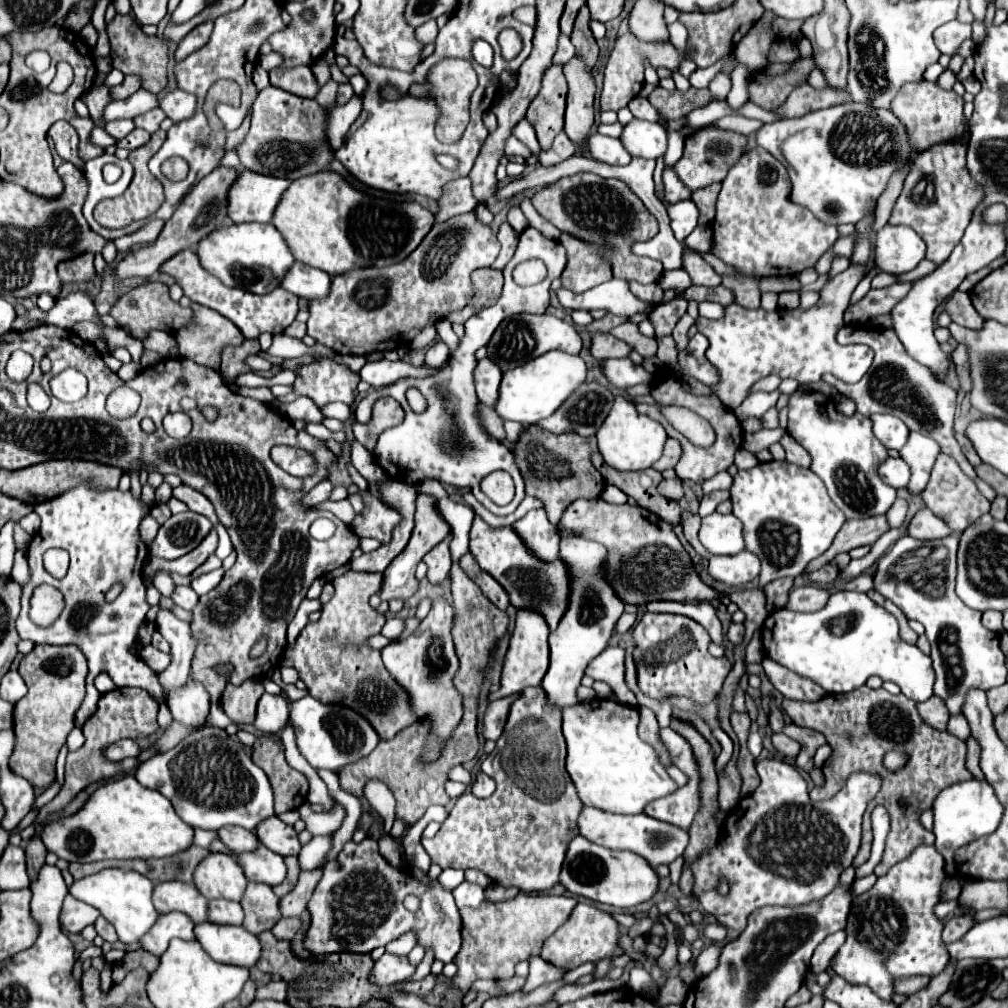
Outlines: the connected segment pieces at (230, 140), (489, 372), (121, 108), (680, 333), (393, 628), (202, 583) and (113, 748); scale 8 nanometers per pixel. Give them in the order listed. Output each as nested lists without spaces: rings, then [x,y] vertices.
[[[250,113],[246,115],[246,119],[244,119],[244,123],[241,126],[232,131],[226,138],[225,152],[230,149],[234,149],[246,136],[250,127]]]
[[[490,359],[478,361],[474,369],[474,385],[476,385],[476,395],[480,403],[494,409],[494,403],[498,403],[500,381],[502,381],[502,371]]]
[[[138,89],[132,97],[124,99],[124,101],[112,101],[106,111],[104,111],[104,119],[112,121],[112,119],[134,119],[154,107],[158,107],[158,95],[150,93],[146,89]]]
[[[684,315],[684,317],[676,323],[676,327],[674,327],[674,331],[672,331],[672,337],[674,337],[674,341],[676,341],[676,349],[678,349],[678,351],[684,351],[684,349],[686,349],[688,341],[690,341],[688,331],[690,331],[692,325],[694,325],[694,319],[692,319],[690,315]]]
[[[388,617],[386,619],[386,625],[382,627],[382,635],[384,637],[388,637],[390,641],[394,641],[400,633],[402,633],[402,629],[404,629],[404,621],[402,619],[396,619],[396,617]]]
[[[216,569],[216,571],[204,573],[198,579],[194,579],[192,587],[194,587],[196,593],[208,593],[208,591],[212,591],[222,581],[222,577],[224,577],[224,569]]]
[[[122,739],[122,741],[116,741],[112,743],[104,755],[110,759],[110,761],[122,761],[126,757],[138,757],[142,753],[140,745],[134,741],[134,739]]]

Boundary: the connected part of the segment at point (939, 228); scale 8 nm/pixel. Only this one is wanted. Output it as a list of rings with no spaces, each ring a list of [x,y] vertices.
[[[972,103],[964,105],[964,133],[958,139],[948,139],[936,143],[930,149],[922,151],[904,181],[904,189],[892,209],[890,225],[908,225],[912,227],[928,245],[926,259],[934,263],[944,263],[952,249],[962,239],[966,225],[970,223],[974,207],[982,201],[982,187],[966,171],[966,145],[970,139],[968,121],[972,117]]]

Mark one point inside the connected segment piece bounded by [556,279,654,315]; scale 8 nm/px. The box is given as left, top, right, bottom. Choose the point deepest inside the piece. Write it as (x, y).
(615, 297)

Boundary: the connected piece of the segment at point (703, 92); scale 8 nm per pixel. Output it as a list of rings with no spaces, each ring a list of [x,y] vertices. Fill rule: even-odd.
[[[656,87],[650,93],[648,101],[658,109],[658,113],[666,121],[674,121],[674,119],[682,119],[692,109],[704,107],[706,103],[710,103],[712,95],[708,89],[694,89],[694,87],[690,87],[690,91],[686,91],[686,93],[666,91],[662,87]]]

